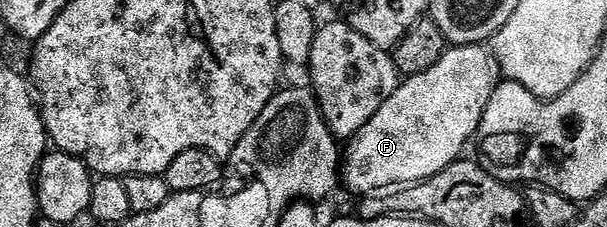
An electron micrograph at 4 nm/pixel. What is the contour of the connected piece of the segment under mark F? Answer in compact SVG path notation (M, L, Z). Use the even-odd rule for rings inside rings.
M483 45L452 46L445 52L435 66L426 68L426 72L418 72L412 78L404 78L397 85L396 91L388 97L370 116L370 120L347 143L342 154L342 182L348 185L352 194L372 196L377 192L388 192L393 188L403 188L413 182L424 182L445 170L461 157L468 137L475 135L480 129L480 121L484 115L484 106L494 89L492 82L494 62L489 51ZM436 73L441 74L440 82L448 90L440 90L436 94Z

